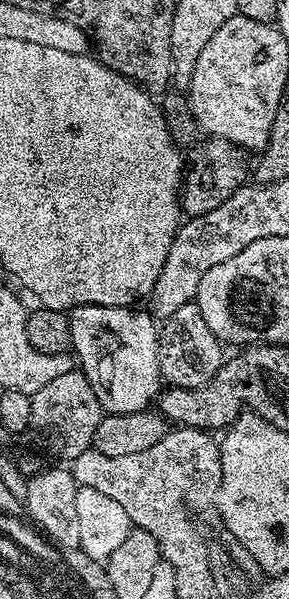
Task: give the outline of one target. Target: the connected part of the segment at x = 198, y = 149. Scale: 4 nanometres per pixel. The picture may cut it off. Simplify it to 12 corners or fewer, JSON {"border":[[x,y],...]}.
{"border":[[205,136],[186,153],[183,212],[201,217],[249,180],[245,150]]}

